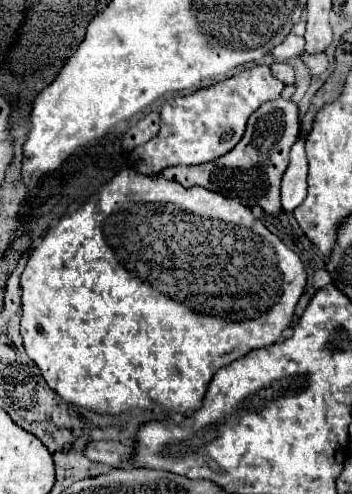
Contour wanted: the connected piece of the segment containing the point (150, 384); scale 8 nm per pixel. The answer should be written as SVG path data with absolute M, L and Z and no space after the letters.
M122 170L110 182L102 184L88 198L86 204L82 204L76 212L64 216L54 228L50 228L40 246L34 248L20 278L24 312L20 332L26 352L42 370L46 384L56 394L66 398L66 402L102 414L122 414L134 408L162 408L166 412L180 412L184 416L190 416L202 406L206 388L218 368L232 364L250 350L270 346L282 338L284 330L290 328L294 320L294 306L304 292L304 284L306 272L298 254L286 248L286 244L278 236L274 236L262 224L262 220L254 218L250 208L246 208L238 200L226 198L202 186L184 188L174 180L166 180L162 174L144 176L134 170Z

